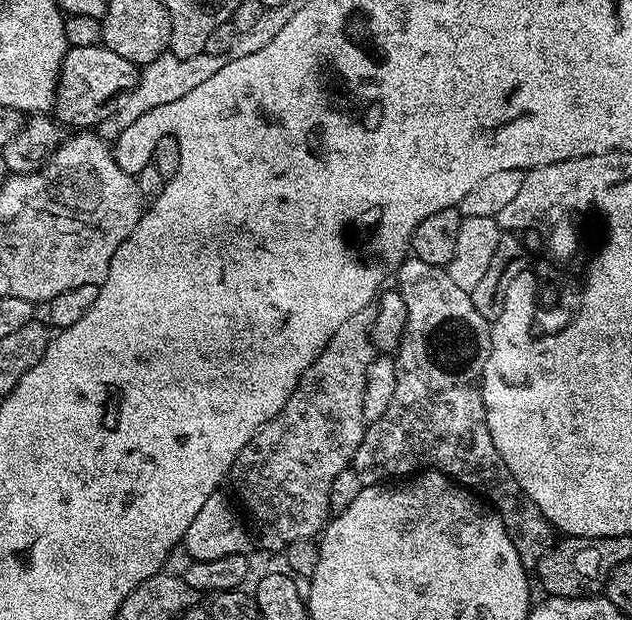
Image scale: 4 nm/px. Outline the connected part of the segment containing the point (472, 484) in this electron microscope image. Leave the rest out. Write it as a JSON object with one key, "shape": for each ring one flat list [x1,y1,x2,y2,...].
{"shape":[[409,257,397,268,396,279,396,290,401,292,403,305,407,305,407,325,403,341,395,353,395,397,391,397,391,405,387,405,386,415,389,419,385,419,385,423,375,421,366,426,365,436,351,464,352,470,361,476,362,484,368,485,377,483,377,475,385,477,385,471,401,471,405,477,412,476,409,467,414,467,417,472,417,463,433,463,430,471,445,467,442,473,449,476,454,483,461,484,492,504,501,516,522,563,526,568,536,568,551,546,549,522,547,517,543,517,543,513,539,513,539,505,535,505,535,501,531,501,531,497,527,497,527,493,519,489,503,457,499,457,495,441,491,441,491,433,487,429,487,417,481,396,481,370,485,367,485,358,489,355,490,320,484,319,479,309,475,309,469,292,459,289,459,285,451,281,446,268,427,265,427,261]]}

